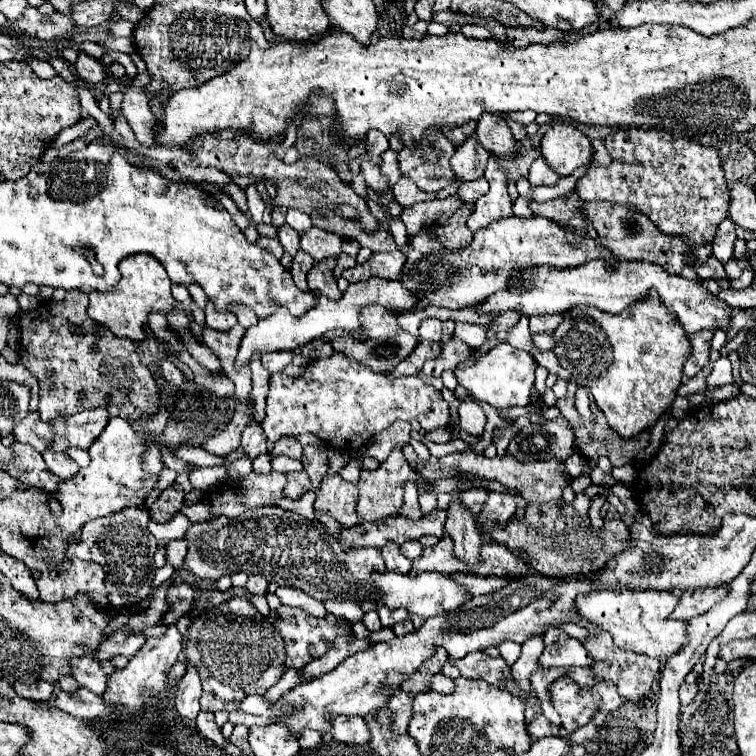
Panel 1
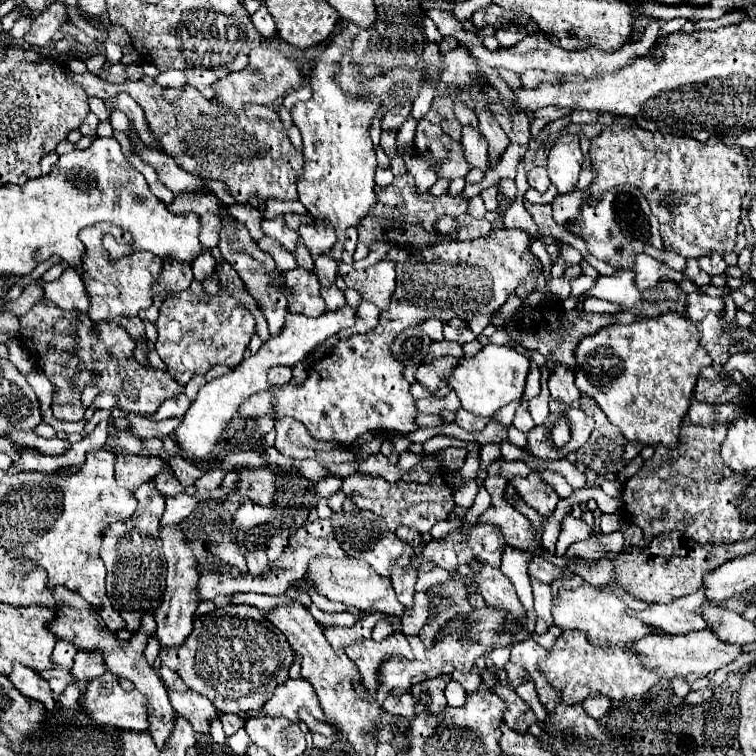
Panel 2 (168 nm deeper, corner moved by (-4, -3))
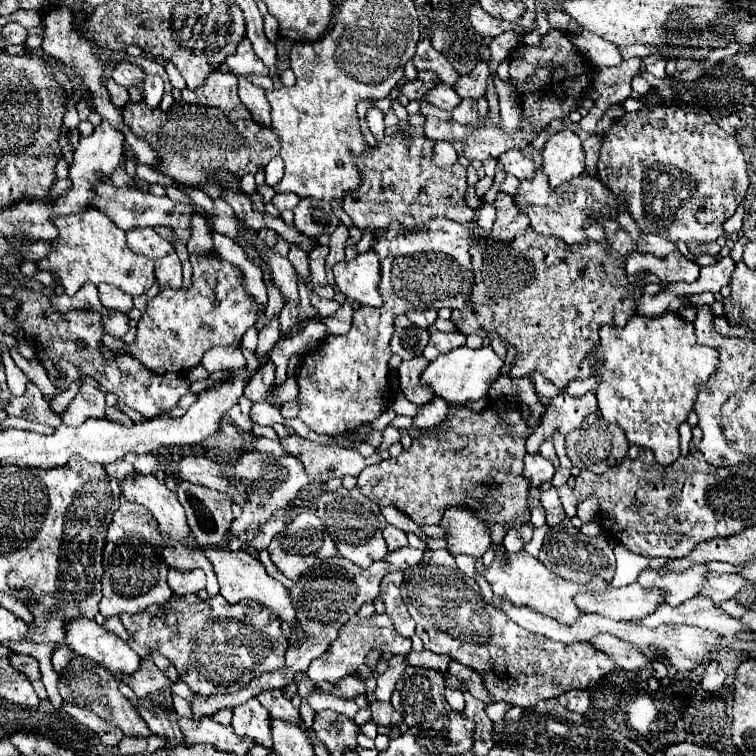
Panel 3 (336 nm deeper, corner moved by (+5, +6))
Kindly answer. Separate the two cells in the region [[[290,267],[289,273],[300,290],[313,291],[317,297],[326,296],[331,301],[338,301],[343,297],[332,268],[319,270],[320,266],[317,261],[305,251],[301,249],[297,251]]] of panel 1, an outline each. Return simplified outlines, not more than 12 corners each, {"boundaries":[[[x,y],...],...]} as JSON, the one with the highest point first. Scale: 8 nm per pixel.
{"boundaries":[[[297,251],[288,269],[297,288],[308,290],[306,276],[317,261]],[[313,265],[306,276],[308,290],[317,297],[338,301],[338,288],[332,268]]]}

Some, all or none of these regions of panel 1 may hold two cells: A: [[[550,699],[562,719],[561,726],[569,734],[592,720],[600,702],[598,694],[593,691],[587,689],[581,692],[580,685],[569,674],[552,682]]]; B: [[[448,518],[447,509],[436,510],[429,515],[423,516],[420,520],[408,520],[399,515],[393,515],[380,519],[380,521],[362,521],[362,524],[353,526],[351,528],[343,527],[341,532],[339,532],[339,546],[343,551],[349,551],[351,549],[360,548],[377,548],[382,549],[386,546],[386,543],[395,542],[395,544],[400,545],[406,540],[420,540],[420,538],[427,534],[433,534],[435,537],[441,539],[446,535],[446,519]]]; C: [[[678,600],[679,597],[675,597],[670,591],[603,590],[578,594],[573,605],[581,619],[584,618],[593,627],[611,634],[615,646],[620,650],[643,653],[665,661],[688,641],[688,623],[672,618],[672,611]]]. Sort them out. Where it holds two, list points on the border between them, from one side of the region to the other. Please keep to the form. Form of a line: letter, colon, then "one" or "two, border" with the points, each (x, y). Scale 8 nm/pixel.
A: one
B: one
C: one

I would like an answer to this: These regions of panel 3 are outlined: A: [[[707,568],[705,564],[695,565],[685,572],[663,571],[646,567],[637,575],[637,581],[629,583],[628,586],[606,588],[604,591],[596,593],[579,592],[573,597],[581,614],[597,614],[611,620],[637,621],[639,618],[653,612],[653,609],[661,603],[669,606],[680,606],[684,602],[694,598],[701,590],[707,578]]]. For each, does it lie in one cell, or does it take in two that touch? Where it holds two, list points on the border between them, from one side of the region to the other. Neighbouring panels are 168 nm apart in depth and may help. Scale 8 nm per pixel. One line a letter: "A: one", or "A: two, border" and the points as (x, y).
A: two, border (636, 583), (646, 590), (652, 588), (657, 590), (664, 602)

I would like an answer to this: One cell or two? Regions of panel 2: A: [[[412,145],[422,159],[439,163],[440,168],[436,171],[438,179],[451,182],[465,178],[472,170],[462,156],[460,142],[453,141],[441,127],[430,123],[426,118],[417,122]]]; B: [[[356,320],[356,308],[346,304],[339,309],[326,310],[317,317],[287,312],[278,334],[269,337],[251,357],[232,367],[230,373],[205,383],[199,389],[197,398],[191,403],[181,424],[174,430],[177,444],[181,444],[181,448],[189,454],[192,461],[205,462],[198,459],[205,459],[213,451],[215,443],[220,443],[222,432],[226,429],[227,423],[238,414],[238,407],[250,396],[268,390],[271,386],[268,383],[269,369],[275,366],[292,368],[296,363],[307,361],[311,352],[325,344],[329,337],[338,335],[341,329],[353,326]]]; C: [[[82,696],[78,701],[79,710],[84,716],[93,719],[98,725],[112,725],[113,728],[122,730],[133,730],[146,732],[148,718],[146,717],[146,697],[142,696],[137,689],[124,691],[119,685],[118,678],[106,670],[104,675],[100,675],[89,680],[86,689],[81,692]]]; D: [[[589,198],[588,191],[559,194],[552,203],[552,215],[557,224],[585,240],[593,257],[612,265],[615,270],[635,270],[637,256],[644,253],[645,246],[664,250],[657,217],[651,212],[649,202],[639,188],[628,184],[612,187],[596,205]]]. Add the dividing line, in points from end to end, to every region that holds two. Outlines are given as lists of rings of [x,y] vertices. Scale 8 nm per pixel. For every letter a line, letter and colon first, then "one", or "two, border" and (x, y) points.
A: one
B: one
C: one
D: one

